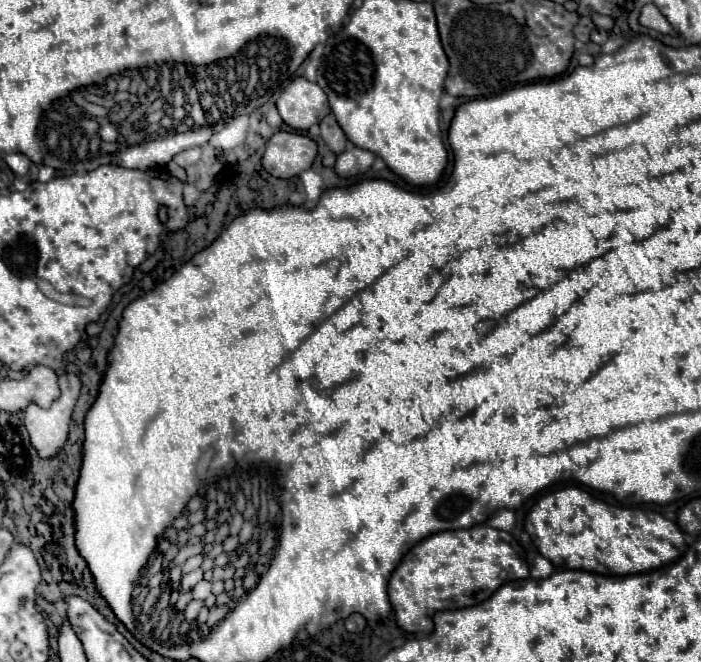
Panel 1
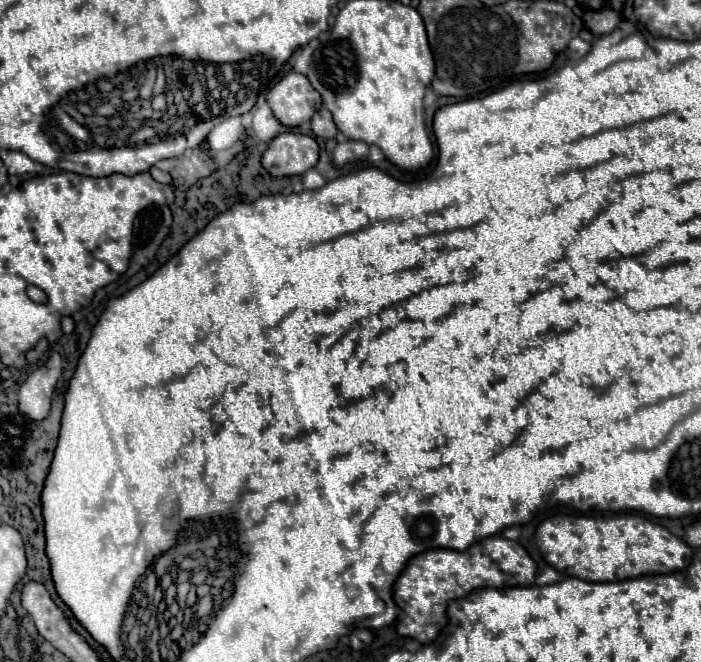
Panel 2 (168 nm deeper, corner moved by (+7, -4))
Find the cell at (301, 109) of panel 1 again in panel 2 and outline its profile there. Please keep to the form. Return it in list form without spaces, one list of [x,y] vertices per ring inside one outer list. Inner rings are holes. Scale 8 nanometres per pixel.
[[[294,70],[282,76],[282,80],[268,92],[266,100],[274,116],[288,128],[308,122],[322,106],[322,98],[308,78]]]

